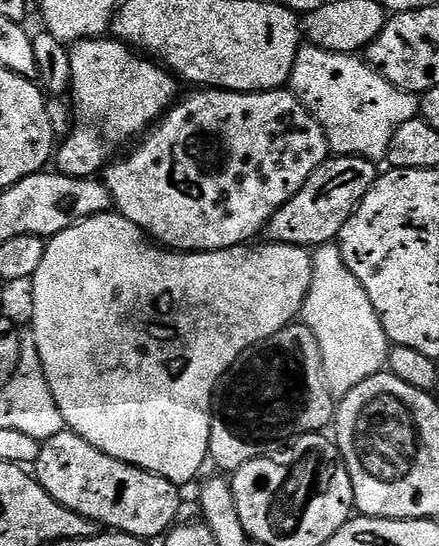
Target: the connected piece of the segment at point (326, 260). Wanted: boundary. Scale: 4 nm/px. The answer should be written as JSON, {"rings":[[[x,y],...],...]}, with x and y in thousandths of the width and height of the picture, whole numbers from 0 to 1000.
{"rings":[[[772,449],[718,452],[711,465],[711,518],[692,551],[688,590],[706,601],[706,608],[715,608],[715,623],[724,623],[733,674],[759,723],[795,722],[815,711],[815,703],[843,696],[882,672],[888,639],[884,617],[852,557],[843,557],[843,542],[834,542],[834,527],[825,527],[815,505],[788,491]]]}

